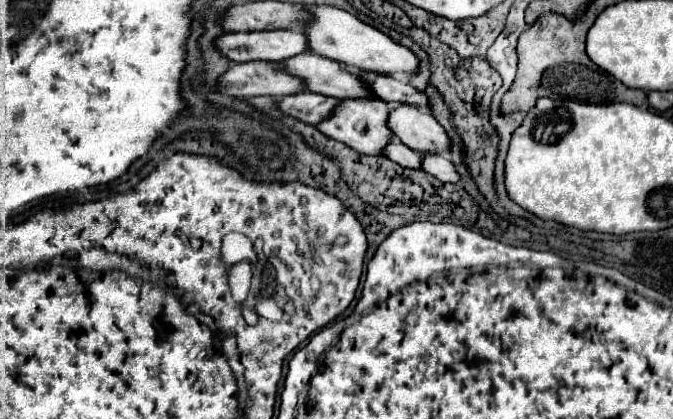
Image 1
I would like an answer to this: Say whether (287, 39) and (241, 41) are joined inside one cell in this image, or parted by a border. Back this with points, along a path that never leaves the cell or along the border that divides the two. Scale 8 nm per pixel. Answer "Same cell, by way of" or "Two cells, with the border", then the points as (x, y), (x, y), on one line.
Same cell, by way of (281, 44)

